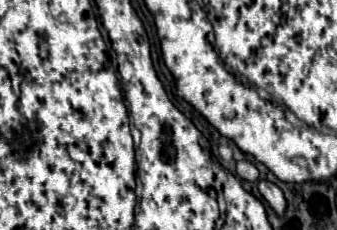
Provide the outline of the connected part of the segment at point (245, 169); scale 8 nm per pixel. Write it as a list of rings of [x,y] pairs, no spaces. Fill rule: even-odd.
[[[249,160],[237,162],[237,174],[239,174],[243,180],[249,180],[249,182],[255,182],[255,180],[259,178],[259,170],[257,170],[255,164],[249,162]]]

